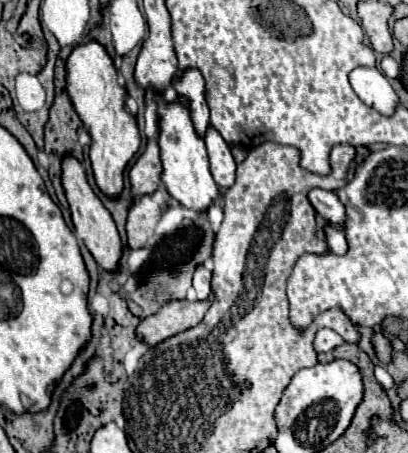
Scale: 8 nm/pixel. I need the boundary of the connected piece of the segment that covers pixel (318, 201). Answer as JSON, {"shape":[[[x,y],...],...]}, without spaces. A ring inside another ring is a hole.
{"shape":[[[315,187],[315,189],[311,189],[307,193],[307,197],[309,197],[313,209],[321,217],[329,219],[335,225],[341,225],[345,221],[345,207],[343,207],[343,203],[339,201],[339,197],[333,191],[325,191],[325,189]]]}

